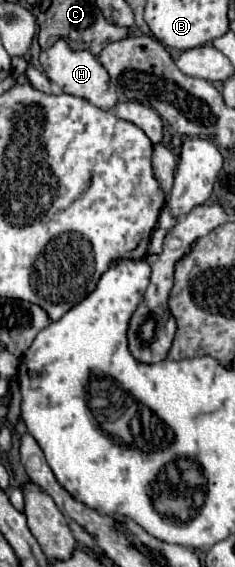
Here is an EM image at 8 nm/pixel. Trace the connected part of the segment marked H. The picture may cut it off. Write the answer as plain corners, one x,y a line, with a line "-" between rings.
58,39
50,49
40,53
40,63
42,63
42,69
48,75
48,79
58,83
64,93
88,99
92,105
96,105
100,109
112,109
118,103
116,89
114,89
106,69
98,61
98,57
92,55
90,51
86,51
86,49
76,51
66,43
66,39

